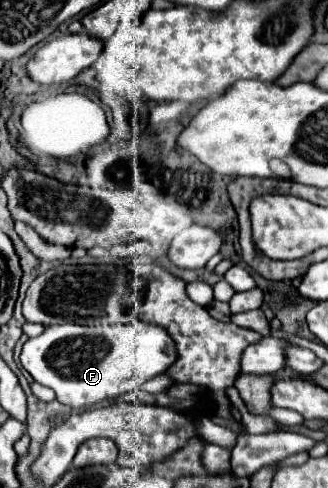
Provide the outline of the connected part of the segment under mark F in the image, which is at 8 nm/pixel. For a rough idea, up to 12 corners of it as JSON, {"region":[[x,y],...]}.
{"region":[[50,325],[20,363],[68,407],[164,373],[158,325]]}

